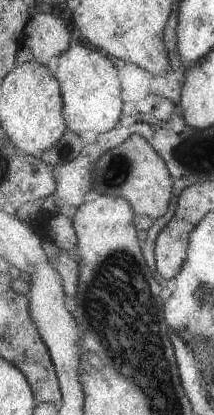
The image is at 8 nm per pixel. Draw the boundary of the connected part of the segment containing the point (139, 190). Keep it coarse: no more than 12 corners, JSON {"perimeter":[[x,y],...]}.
{"perimeter":[[133,133],[90,172],[94,192],[126,198],[134,214],[168,212],[174,180]]}

